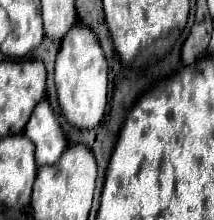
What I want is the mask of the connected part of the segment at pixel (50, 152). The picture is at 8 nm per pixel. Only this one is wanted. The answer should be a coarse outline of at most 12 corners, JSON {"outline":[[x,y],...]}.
{"outline":[[47,100],[35,106],[23,134],[37,166],[55,164],[67,148]]}

